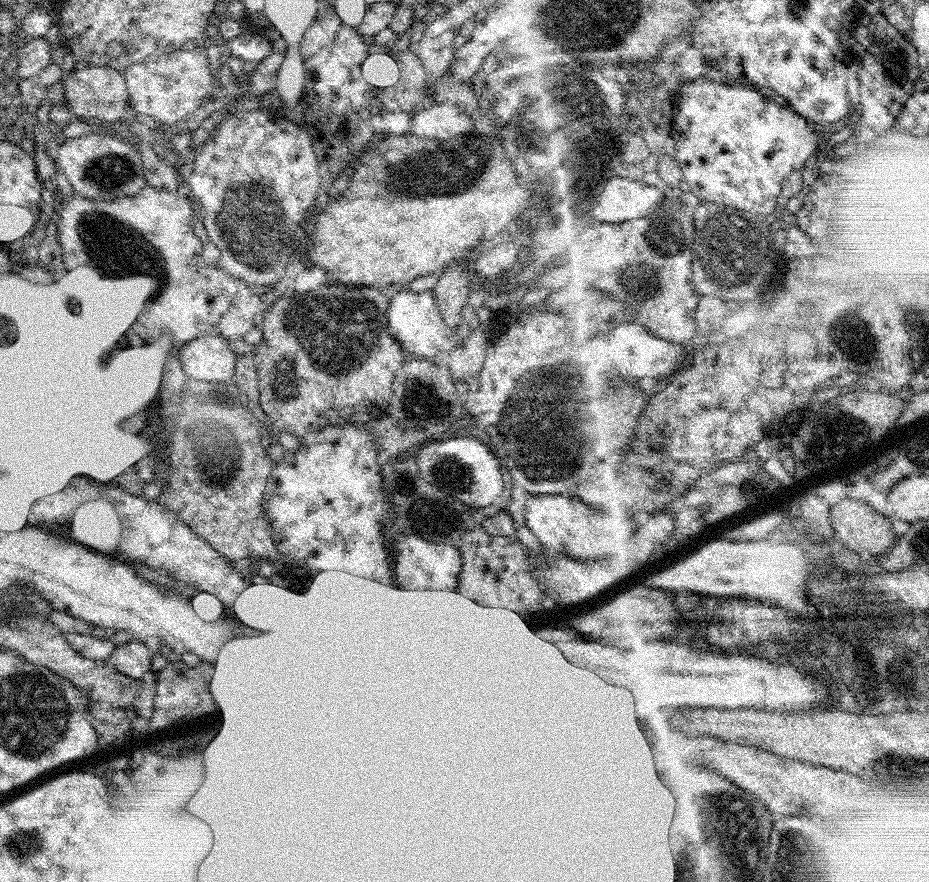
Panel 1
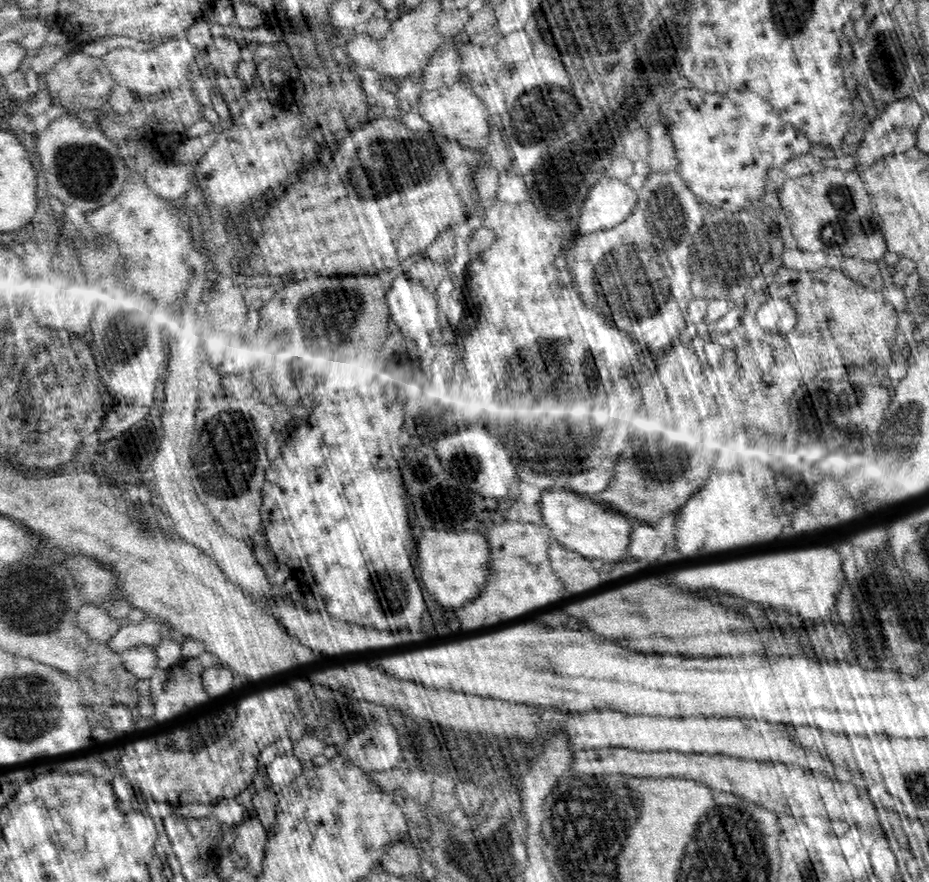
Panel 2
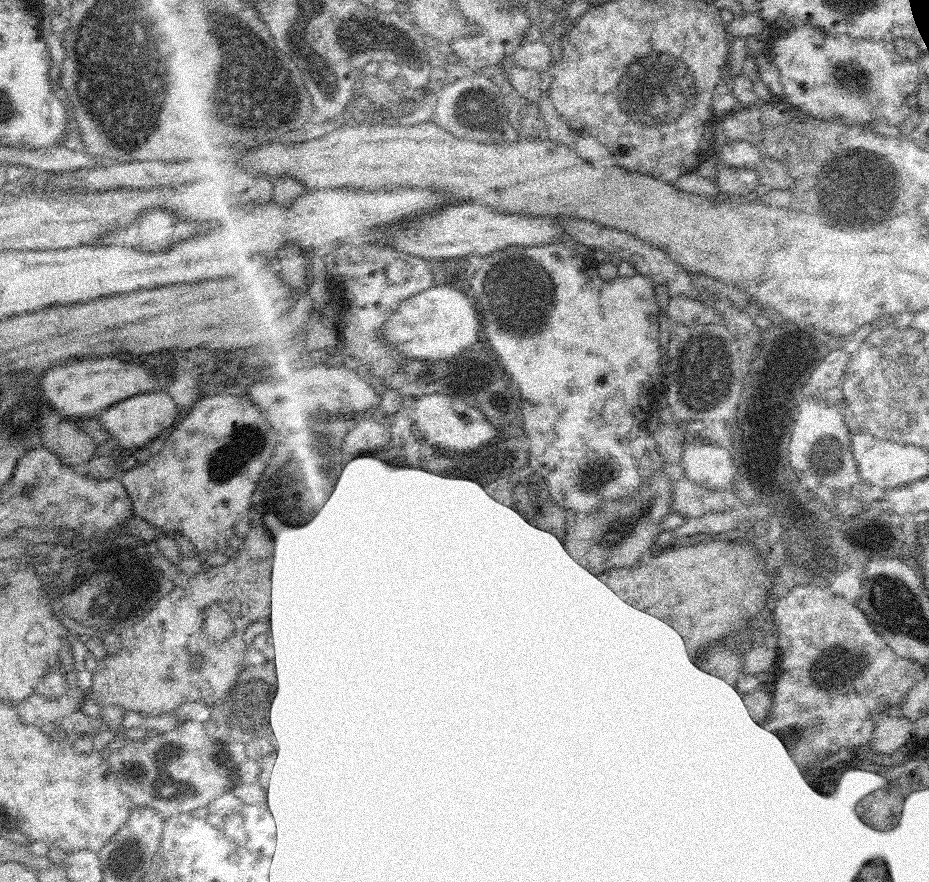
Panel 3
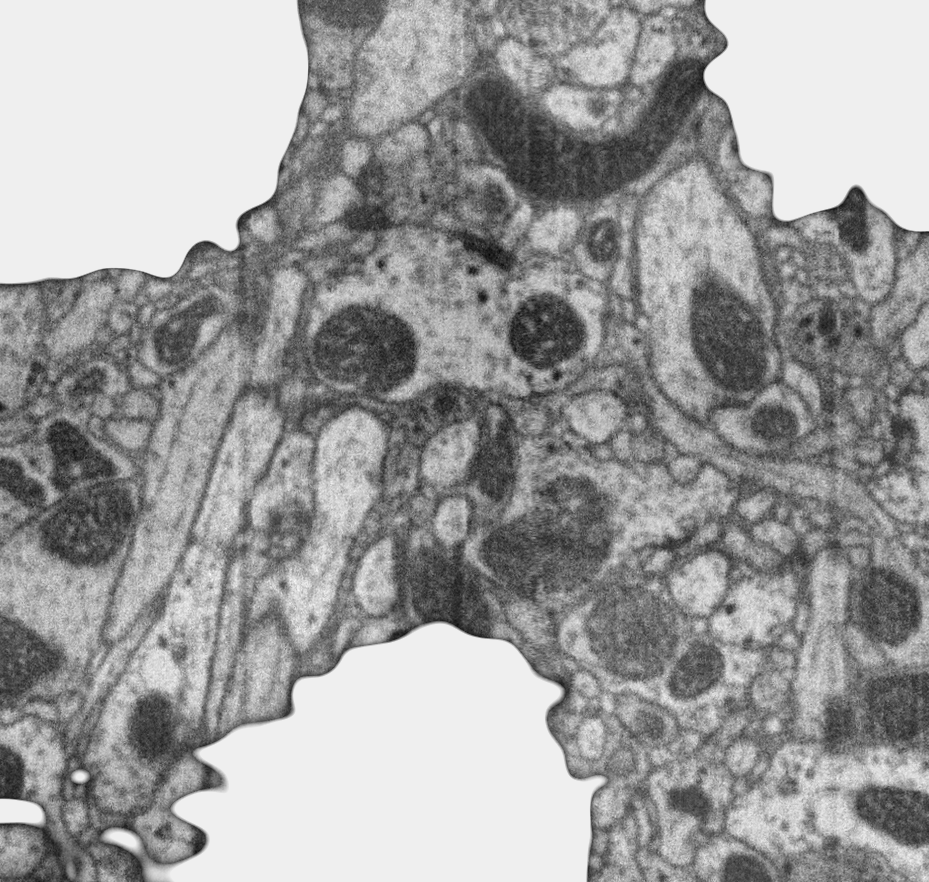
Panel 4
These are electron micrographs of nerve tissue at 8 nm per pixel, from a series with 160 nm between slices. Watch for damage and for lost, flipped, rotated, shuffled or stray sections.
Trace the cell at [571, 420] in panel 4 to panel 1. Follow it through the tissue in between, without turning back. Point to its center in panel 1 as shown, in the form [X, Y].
[415, 319]

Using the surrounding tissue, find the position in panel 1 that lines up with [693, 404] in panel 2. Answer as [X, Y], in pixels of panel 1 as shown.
[703, 399]

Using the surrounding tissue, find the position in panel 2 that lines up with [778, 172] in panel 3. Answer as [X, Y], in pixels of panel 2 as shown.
[108, 635]

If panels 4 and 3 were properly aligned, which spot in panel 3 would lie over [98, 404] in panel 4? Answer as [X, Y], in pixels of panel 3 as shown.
[389, 72]

